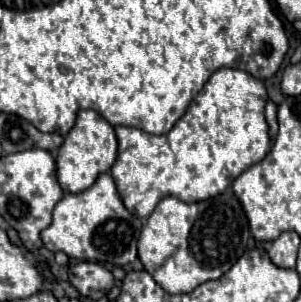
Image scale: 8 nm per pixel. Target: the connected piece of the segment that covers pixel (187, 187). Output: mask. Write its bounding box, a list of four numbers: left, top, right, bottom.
[110,68,270,218]

